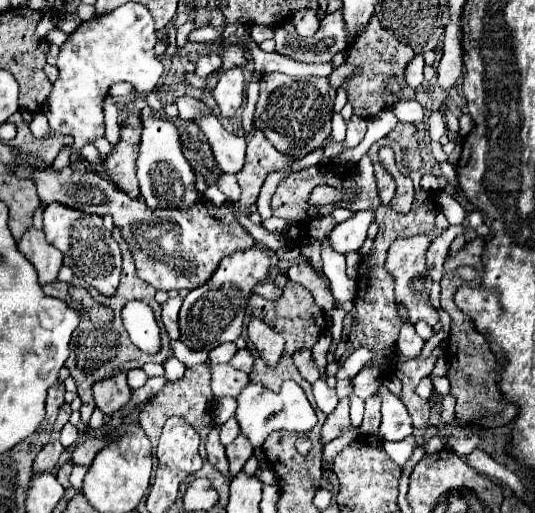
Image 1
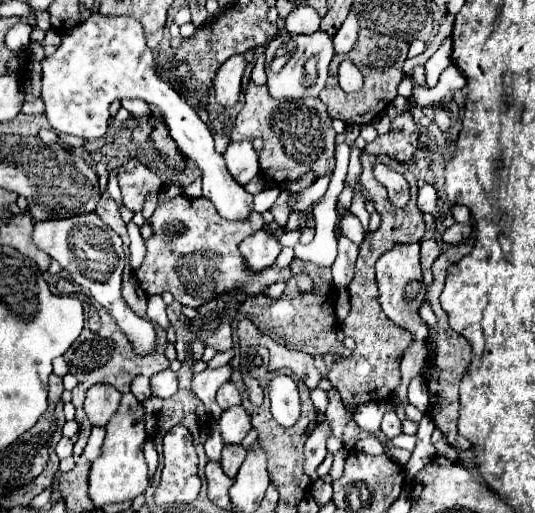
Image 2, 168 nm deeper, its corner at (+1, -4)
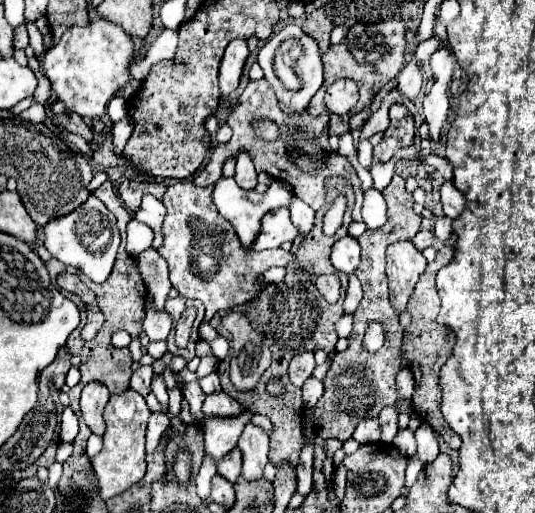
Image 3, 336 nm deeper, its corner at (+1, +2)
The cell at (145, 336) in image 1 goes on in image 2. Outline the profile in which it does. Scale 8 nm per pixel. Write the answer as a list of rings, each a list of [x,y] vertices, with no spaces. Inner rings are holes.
[[[94,212],[72,216],[64,220],[42,220],[34,222],[34,244],[44,250],[50,258],[54,258],[62,270],[70,274],[70,278],[90,296],[108,310],[108,314],[116,320],[120,330],[128,336],[134,352],[138,356],[150,356],[156,352],[156,330],[154,324],[138,314],[122,300],[120,284],[124,270],[124,250],[120,236],[108,228]]]

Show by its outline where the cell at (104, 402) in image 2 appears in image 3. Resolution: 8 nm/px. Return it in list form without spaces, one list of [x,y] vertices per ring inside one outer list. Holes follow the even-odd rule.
[[[90,382],[82,390],[82,398],[80,398],[82,418],[88,424],[88,428],[98,436],[102,436],[106,430],[104,420],[102,420],[102,412],[104,412],[108,398],[110,398],[110,392],[100,382]]]

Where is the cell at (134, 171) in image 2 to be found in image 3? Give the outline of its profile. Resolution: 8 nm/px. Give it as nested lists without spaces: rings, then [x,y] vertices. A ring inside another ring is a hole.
[[[124,180],[118,188],[118,196],[126,204],[126,208],[130,208],[132,212],[136,212],[140,208],[140,202],[142,202],[144,194],[152,194],[158,200],[162,200],[164,192],[166,192],[166,186],[144,184],[144,182],[138,182],[138,180]]]

